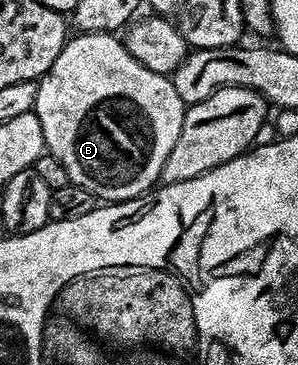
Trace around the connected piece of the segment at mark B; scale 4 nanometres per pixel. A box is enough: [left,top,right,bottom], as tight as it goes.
[34,33,185,202]

